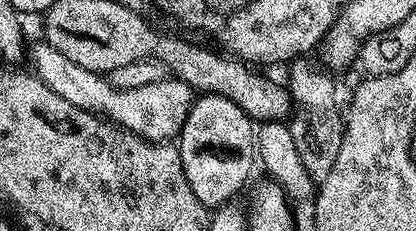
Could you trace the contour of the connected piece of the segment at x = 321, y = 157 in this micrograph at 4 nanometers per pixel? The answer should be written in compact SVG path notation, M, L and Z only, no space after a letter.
M296 60L287 67L286 85L295 106L290 129L294 136L294 148L298 148L302 164L306 164L306 172L310 172L312 179L319 184L326 180L326 176L330 176L330 168L334 168L334 160L338 160L338 148L342 148L346 122L341 107L340 110L336 107L336 86L331 78L333 75L327 69L315 70L306 61Z

